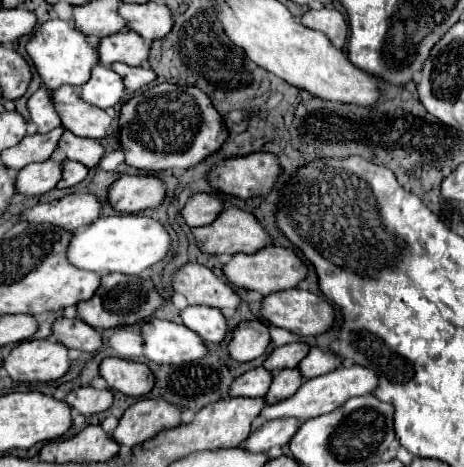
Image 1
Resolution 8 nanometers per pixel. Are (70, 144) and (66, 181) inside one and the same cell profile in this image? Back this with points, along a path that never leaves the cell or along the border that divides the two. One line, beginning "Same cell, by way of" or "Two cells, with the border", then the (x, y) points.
Two cells, with the border (67, 159), (70, 159), (71, 161), (78, 161), (79, 163), (85, 165), (85, 167), (88, 167), (88, 169)

